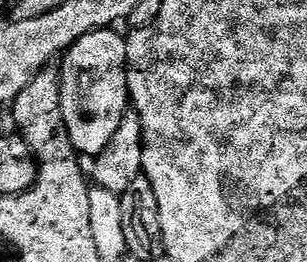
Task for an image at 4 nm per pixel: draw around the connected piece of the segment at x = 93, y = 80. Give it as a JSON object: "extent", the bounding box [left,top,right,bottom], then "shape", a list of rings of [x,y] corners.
{"extent":[61,28,129,158],"shape":[[[114,28],[93,31],[73,43],[62,58],[61,103],[65,127],[76,147],[87,145],[88,158],[95,158],[113,139],[121,119],[129,111],[127,96],[127,43]]]}

